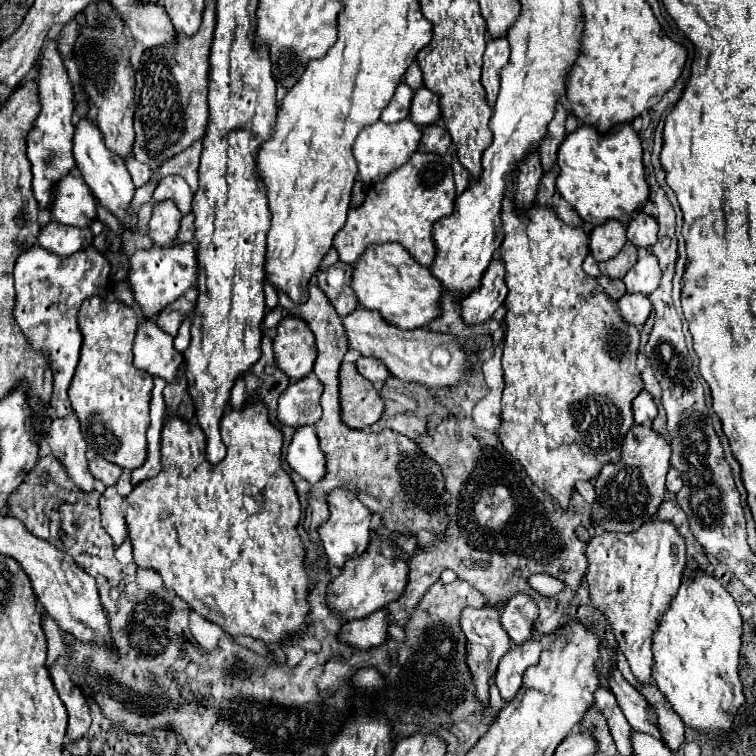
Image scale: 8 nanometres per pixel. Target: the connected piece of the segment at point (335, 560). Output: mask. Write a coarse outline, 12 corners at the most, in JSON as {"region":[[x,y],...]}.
{"region":[[345,490],[331,492],[319,528],[329,564],[341,568],[371,540],[371,512]]}

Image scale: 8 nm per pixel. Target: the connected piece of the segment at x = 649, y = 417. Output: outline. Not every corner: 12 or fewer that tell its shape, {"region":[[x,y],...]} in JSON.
{"region":[[649,392],[633,400],[635,424],[651,426],[657,406]]}

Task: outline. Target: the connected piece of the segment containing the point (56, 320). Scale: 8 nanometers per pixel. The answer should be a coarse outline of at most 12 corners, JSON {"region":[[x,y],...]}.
{"region":[[93,244],[73,256],[27,248],[13,316],[53,370],[51,406],[79,364],[81,302],[109,282]]}

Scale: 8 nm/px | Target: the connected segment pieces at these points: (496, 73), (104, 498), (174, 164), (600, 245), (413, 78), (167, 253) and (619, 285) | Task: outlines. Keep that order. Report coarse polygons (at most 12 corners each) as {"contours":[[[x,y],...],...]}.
{"contours":[[[489,40],[483,54],[483,88],[493,108],[509,42]],[[115,486],[101,494],[103,528],[115,546],[127,536],[123,496]],[[203,140],[163,160],[151,170],[151,180],[169,174],[185,178],[197,192]],[[609,220],[591,232],[597,262],[617,256],[625,226]],[[413,62],[405,72],[405,82],[417,90],[423,86],[423,72]],[[197,246],[137,250],[129,284],[145,318],[197,284]],[[599,276],[597,282],[605,292],[619,300],[625,294],[623,280],[611,280],[609,276]]]}

